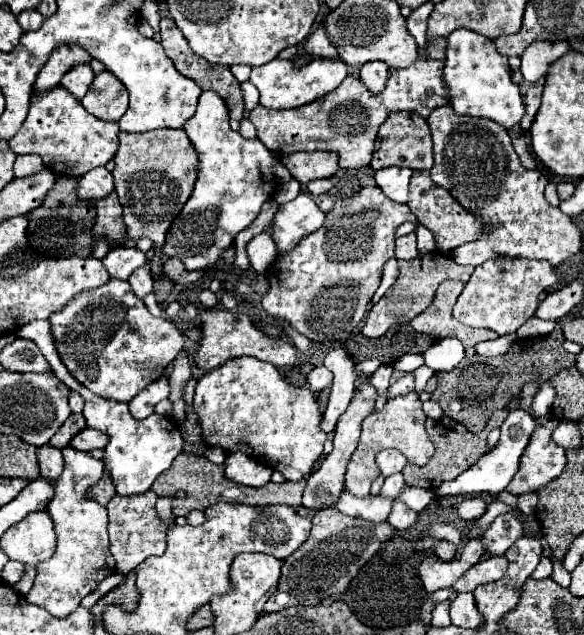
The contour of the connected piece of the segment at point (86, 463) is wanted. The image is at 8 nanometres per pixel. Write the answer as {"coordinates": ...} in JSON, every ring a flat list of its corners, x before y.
{"coordinates":[[71,447,63,449,63,457,65,469,55,483,55,497,47,505,55,523,57,551,51,559,37,565,33,589,27,593,31,605,49,611,53,617,67,617,73,613,85,595,93,593,103,579,115,573,115,559,111,559,109,551,107,509,87,495,103,477,103,463]]}

